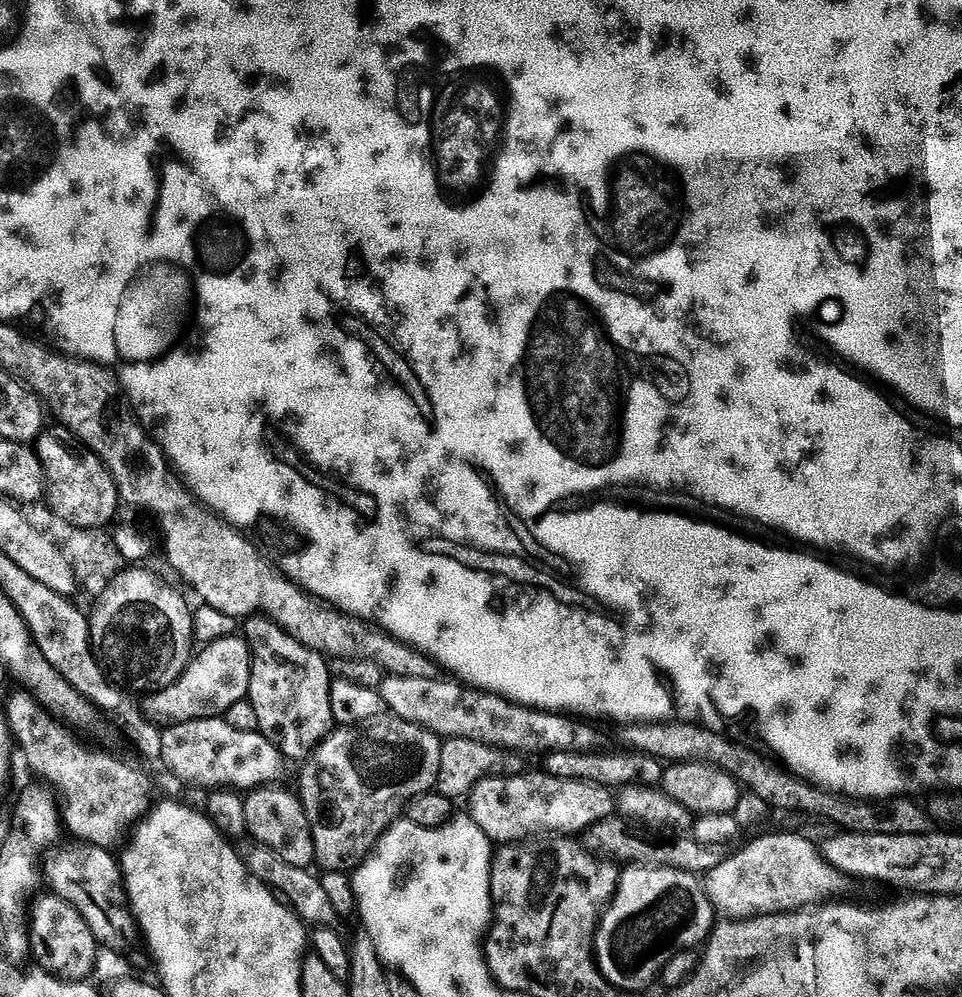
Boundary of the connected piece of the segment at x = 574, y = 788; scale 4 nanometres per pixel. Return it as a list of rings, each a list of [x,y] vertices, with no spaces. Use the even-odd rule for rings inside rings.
[[[542,770],[518,776],[504,775],[493,774],[484,777],[475,785],[468,796],[469,816],[494,844],[516,843],[539,834],[580,834],[598,821],[605,820],[615,813],[615,797],[605,785],[595,784],[590,780],[553,776]]]

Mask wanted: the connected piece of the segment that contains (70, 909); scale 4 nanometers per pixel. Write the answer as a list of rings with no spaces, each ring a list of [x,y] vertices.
[[[39,896],[30,904],[31,955],[35,963],[62,981],[83,981],[91,977],[98,941],[86,918],[63,896]]]

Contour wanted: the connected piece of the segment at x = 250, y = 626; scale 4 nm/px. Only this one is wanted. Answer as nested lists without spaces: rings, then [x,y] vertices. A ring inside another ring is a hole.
[[[250,615],[243,621],[242,626],[244,626],[242,636],[251,648],[252,669],[246,700],[247,703],[252,703],[252,712],[256,715],[255,727],[289,761],[303,761],[312,755],[313,750],[327,738],[334,727],[330,706],[331,684],[334,677],[329,668],[329,661],[324,654],[298,642],[297,638],[280,628],[268,616]]]

